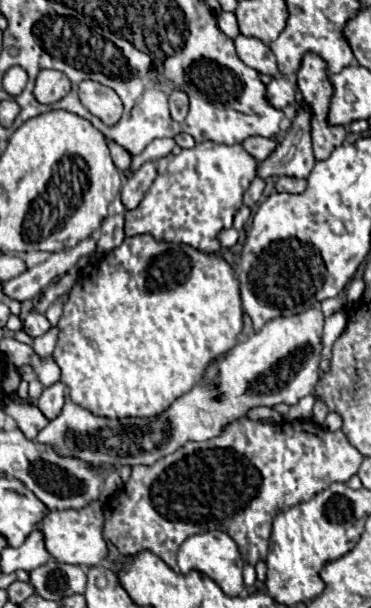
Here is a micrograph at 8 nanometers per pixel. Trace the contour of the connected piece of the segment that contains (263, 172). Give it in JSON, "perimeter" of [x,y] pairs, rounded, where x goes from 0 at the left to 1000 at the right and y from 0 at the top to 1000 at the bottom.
{"perimeter":[[[803,178],[739,253],[695,270],[695,289],[830,293],[846,270],[852,263],[836,247],[836,181]]]}

